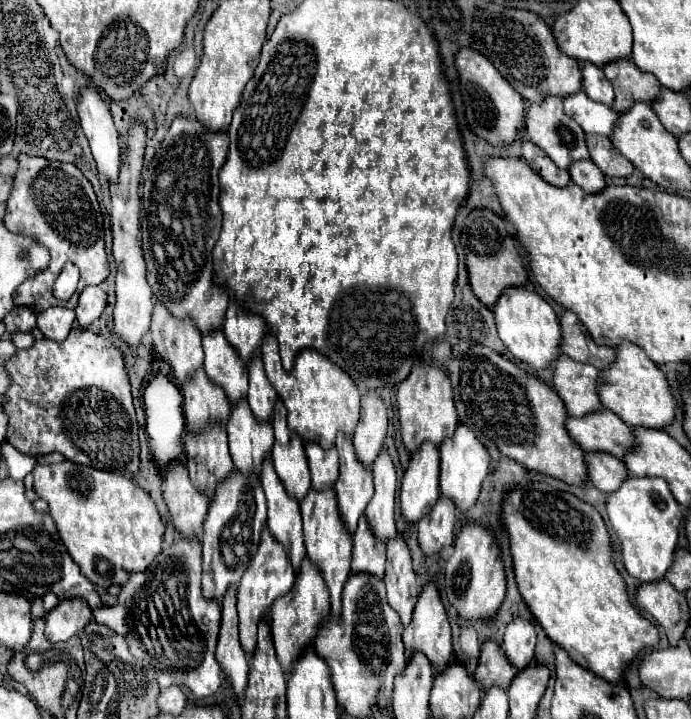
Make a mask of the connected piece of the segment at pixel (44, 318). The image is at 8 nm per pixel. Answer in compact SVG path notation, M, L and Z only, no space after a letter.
M54 307L38 313L38 329L44 333L46 339L52 339L52 341L64 341L74 321L76 321L74 311L64 307Z

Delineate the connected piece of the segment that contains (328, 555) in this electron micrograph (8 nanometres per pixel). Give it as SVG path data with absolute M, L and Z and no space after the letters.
M334 489L330 493L310 493L306 495L306 501L300 505L302 521L304 521L304 543L306 543L306 555L312 561L312 565L318 567L328 593L330 593L330 607L332 617L338 619L342 613L342 589L350 577L350 545L352 537L346 537L346 531L342 529L342 521L338 521L338 509L334 505Z

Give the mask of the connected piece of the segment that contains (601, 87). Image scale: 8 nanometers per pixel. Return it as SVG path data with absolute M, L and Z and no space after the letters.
M582 63L580 71L582 71L582 91L592 101L598 101L598 103L604 103L604 105L612 105L614 91L612 91L610 81L602 73L602 67L598 67L594 63Z

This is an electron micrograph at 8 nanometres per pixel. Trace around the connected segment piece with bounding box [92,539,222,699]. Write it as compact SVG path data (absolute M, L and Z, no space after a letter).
M178 539L172 547L164 549L146 571L130 573L128 581L122 583L118 603L116 605L102 605L94 607L94 619L100 625L106 625L114 633L122 635L128 643L130 653L146 653L146 659L150 659L150 665L154 669L166 669L176 677L176 685L184 685L192 691L196 699L212 697L216 689L220 687L220 665L214 659L218 631L220 631L220 605L214 605L212 601L206 601L202 597L202 549L196 541Z

